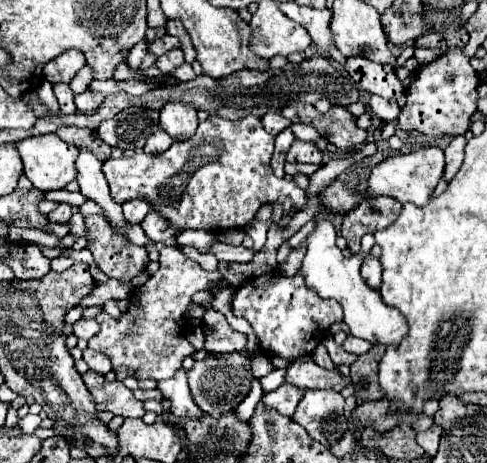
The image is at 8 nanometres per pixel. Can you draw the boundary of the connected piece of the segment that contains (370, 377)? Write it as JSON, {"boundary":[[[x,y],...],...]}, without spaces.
{"boundary":[[[374,344],[368,354],[358,356],[358,360],[350,366],[352,382],[356,388],[356,398],[366,400],[382,400],[382,388],[378,384],[378,364],[386,352],[386,346]]]}

